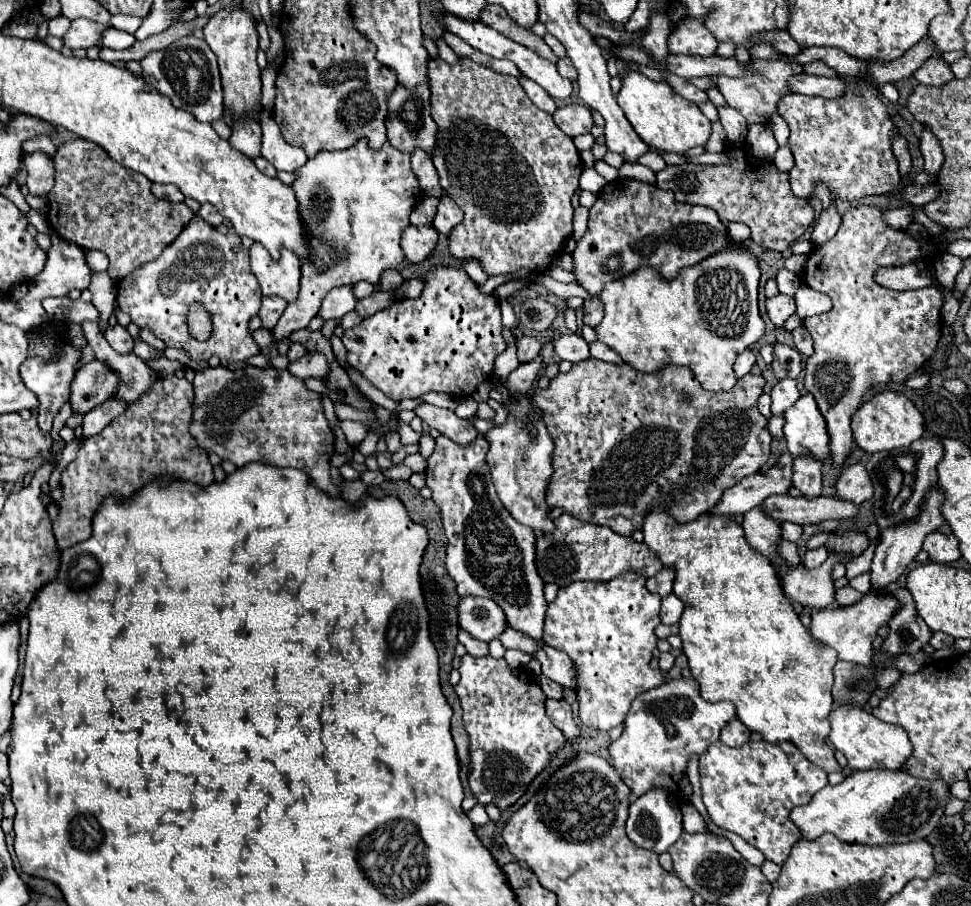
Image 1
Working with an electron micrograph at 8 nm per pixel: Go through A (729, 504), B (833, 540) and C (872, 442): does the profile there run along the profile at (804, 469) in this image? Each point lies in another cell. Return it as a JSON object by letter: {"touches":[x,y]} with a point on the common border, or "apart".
{"A":{"touches":[791,470]},"B":"apart","C":"apart"}

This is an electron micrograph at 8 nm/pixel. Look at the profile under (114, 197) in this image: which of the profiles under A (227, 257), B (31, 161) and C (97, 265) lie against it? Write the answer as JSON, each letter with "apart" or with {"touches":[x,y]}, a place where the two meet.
{"A":{"touches":[160,254]},"B":{"touches":[53,179]},"C":{"touches":[100,251]}}

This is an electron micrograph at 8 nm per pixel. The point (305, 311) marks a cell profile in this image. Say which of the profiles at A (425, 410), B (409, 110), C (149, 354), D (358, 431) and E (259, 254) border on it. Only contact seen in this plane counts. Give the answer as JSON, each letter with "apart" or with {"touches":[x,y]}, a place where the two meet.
{"A":"apart","B":{"touches":[398,149]},"C":"apart","D":"apart","E":{"touches":[299,284]}}

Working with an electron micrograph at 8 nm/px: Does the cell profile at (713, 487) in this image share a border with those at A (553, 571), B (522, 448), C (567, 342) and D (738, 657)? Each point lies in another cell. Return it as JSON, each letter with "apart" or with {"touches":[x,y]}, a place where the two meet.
{"A":{"touches":[597,525]},"B":{"touches":[551,453]},"C":{"touches":[582,360]},"D":{"touches":[672,516]}}

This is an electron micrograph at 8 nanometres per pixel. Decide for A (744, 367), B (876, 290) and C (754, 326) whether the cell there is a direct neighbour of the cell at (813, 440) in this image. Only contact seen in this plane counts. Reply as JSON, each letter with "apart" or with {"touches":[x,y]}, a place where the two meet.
{"A":"apart","B":{"touches":[823,418]},"C":"apart"}

